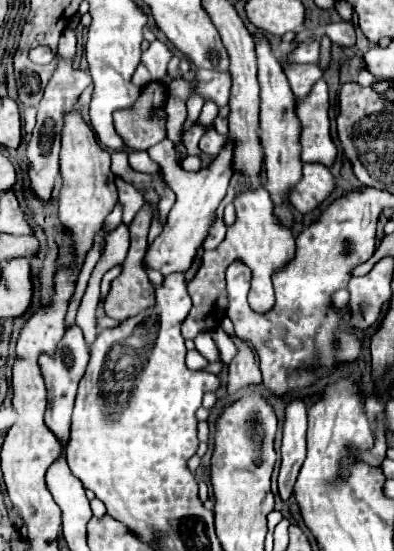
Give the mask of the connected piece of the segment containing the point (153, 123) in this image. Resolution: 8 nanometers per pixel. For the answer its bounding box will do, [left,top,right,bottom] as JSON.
[115,81,165,151]

